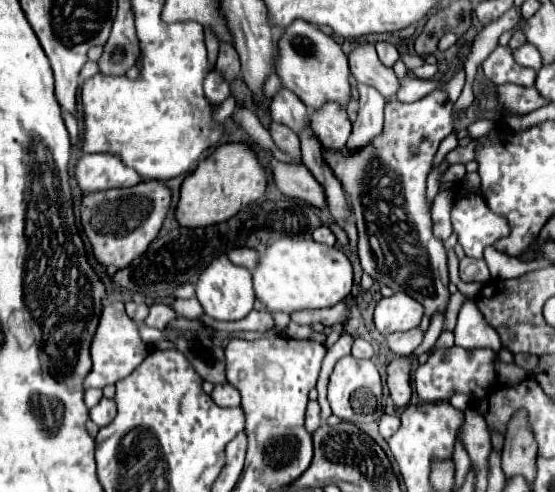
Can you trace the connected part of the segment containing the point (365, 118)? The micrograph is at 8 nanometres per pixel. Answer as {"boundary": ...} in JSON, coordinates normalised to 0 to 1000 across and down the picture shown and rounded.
{"boundary":[[[645,171],[645,240],[638,248],[634,272],[627,280],[627,301],[652,301],[656,293],[667,293],[674,276],[688,268],[692,256],[692,195],[670,175]]]}

